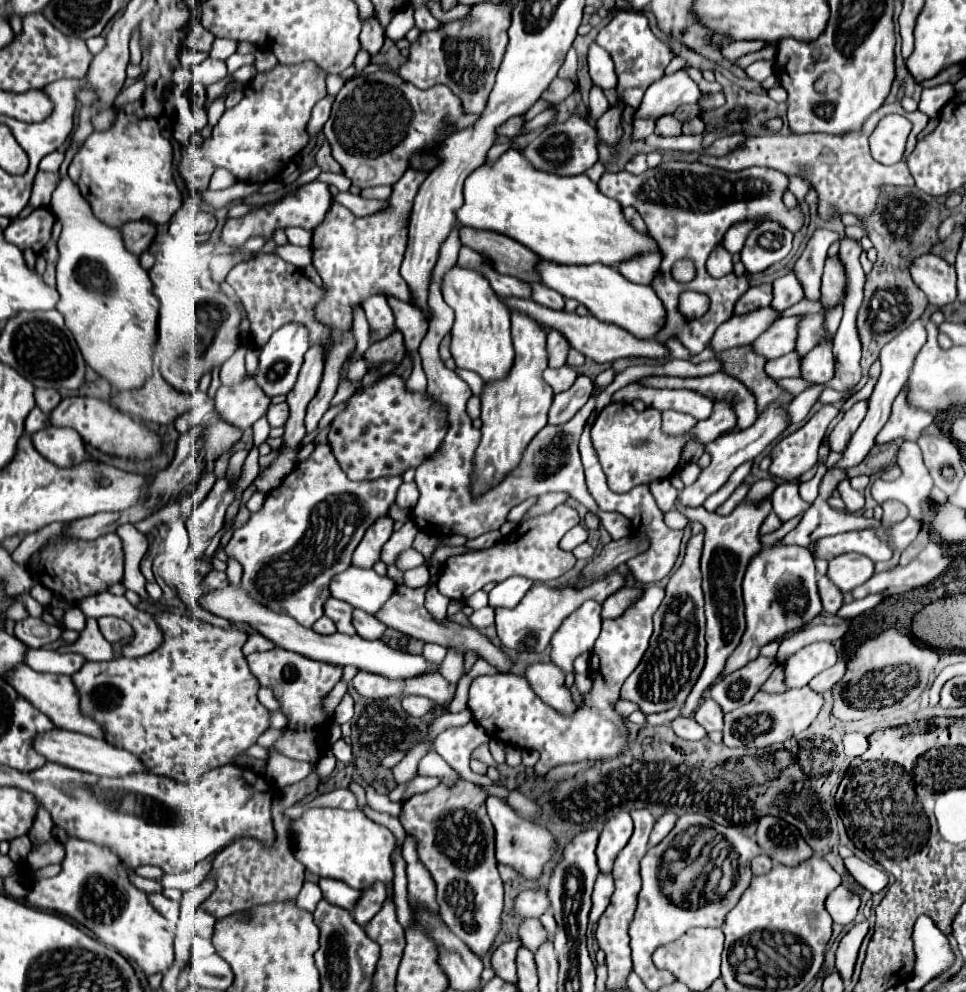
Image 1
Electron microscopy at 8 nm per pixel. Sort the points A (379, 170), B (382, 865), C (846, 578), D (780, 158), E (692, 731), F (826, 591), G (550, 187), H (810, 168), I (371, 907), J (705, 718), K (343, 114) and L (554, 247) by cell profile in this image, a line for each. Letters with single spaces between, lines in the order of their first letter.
A K
B
C
D H
E
F
G L
I
J

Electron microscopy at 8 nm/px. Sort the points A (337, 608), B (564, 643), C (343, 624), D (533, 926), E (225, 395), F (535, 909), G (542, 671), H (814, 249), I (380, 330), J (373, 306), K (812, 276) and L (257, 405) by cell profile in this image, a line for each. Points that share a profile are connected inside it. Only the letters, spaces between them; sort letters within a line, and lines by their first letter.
A C
B
D
E L
F
G
H K
I J

